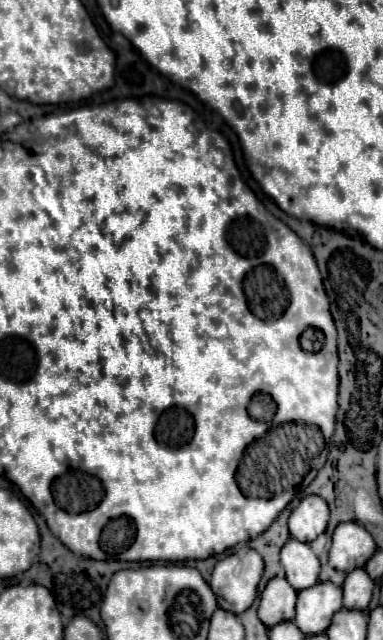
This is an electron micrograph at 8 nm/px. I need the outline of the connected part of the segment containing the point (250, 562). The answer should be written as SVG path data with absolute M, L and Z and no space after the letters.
M257 551L233 553L217 561L209 585L217 595L219 607L243 613L257 597L257 585L263 575L263 559Z

